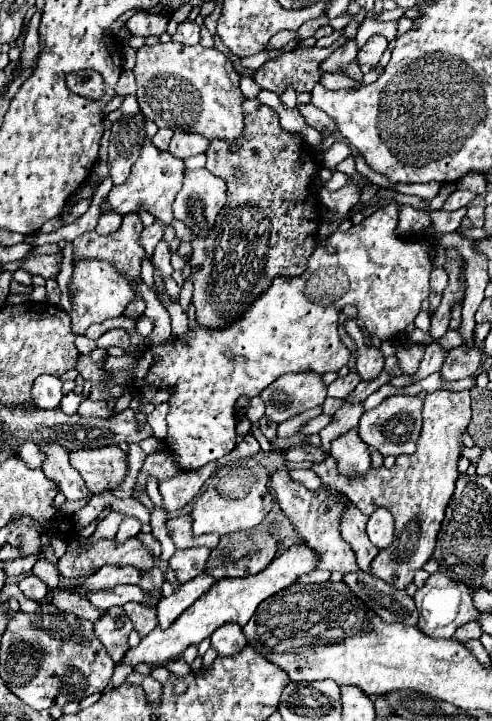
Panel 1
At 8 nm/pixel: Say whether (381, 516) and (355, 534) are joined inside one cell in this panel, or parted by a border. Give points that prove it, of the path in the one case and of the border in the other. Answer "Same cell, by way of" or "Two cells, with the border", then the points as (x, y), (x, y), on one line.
Two cells, with the border (369, 517), (366, 527), (367, 535), (370, 539), (370, 542), (379, 551)

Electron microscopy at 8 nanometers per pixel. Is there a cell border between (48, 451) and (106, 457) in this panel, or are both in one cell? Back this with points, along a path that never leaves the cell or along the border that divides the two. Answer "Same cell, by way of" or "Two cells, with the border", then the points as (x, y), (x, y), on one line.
Two cells, with the border (69, 451), (69, 461), (80, 472), (91, 495)

